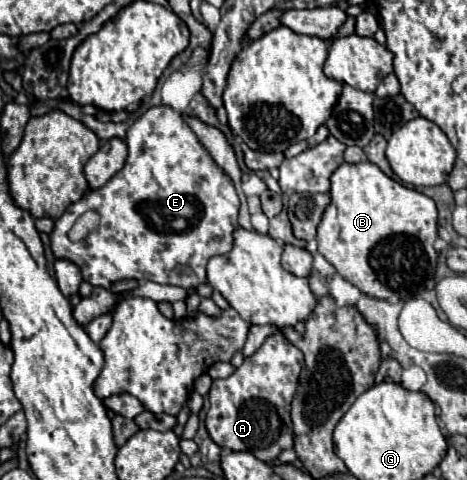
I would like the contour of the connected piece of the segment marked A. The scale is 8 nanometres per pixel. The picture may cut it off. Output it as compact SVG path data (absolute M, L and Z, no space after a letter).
M279 332L225 380L215 380L209 392L211 408L207 412L207 430L215 444L229 450L251 452L255 458L271 464L277 456L293 446L289 404L297 390L303 368L303 354L289 344Z

